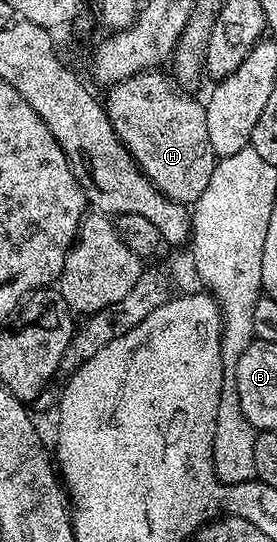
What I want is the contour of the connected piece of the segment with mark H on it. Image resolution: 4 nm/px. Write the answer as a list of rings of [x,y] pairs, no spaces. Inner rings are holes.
[[[148,71],[122,79],[107,90],[108,98],[103,98],[102,104],[120,142],[128,148],[136,166],[152,180],[157,191],[166,194],[172,201],[194,203],[202,191],[206,191],[206,183],[210,181],[218,160],[216,152],[210,147],[210,134],[206,131],[205,102],[195,101],[192,95],[177,88],[167,76],[156,75]]]

